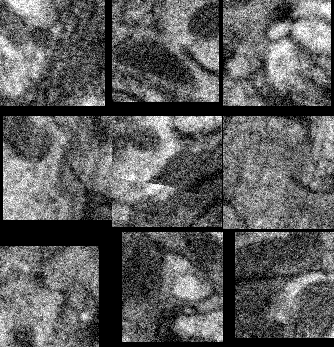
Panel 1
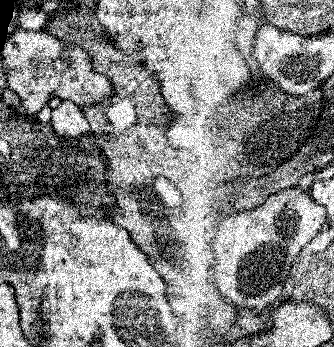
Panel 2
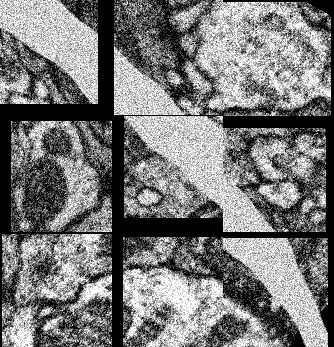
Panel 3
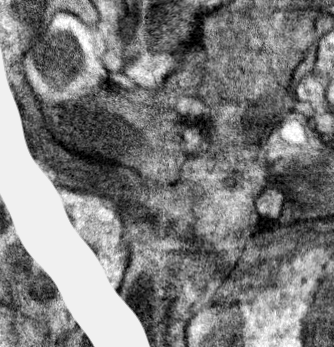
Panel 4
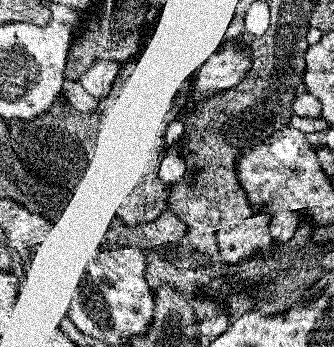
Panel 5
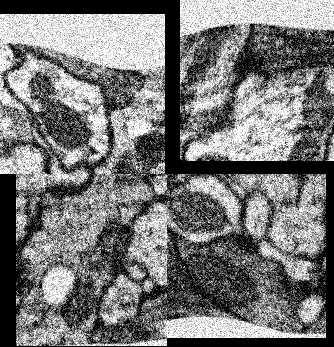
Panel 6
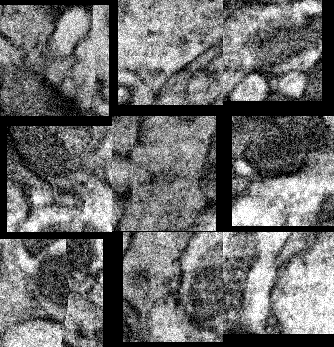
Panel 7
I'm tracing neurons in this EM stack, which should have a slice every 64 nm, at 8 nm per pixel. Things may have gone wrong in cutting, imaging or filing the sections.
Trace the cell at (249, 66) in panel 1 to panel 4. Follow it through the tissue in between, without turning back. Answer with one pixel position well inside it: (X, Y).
(190, 108)

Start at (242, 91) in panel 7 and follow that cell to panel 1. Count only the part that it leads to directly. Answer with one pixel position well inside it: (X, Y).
(181, 283)

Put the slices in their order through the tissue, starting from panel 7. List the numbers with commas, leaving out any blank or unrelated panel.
7, 3, 2, 6, 1, 4, 5

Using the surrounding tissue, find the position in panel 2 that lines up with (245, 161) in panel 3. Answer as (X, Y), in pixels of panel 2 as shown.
(113, 110)

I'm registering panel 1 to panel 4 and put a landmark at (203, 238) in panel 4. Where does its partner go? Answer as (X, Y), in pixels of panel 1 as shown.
(103, 143)

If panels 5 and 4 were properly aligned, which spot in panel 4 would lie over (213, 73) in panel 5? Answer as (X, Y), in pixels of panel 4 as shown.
(228, 46)

